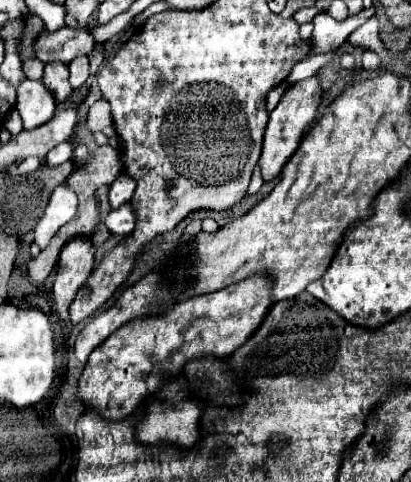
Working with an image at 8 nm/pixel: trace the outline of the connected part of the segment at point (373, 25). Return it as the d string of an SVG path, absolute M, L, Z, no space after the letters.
M375 16L367 20L363 26L359 26L355 32L349 34L347 42L351 46L369 48L379 56L382 63L388 63L389 53L381 40L379 40L379 21Z

